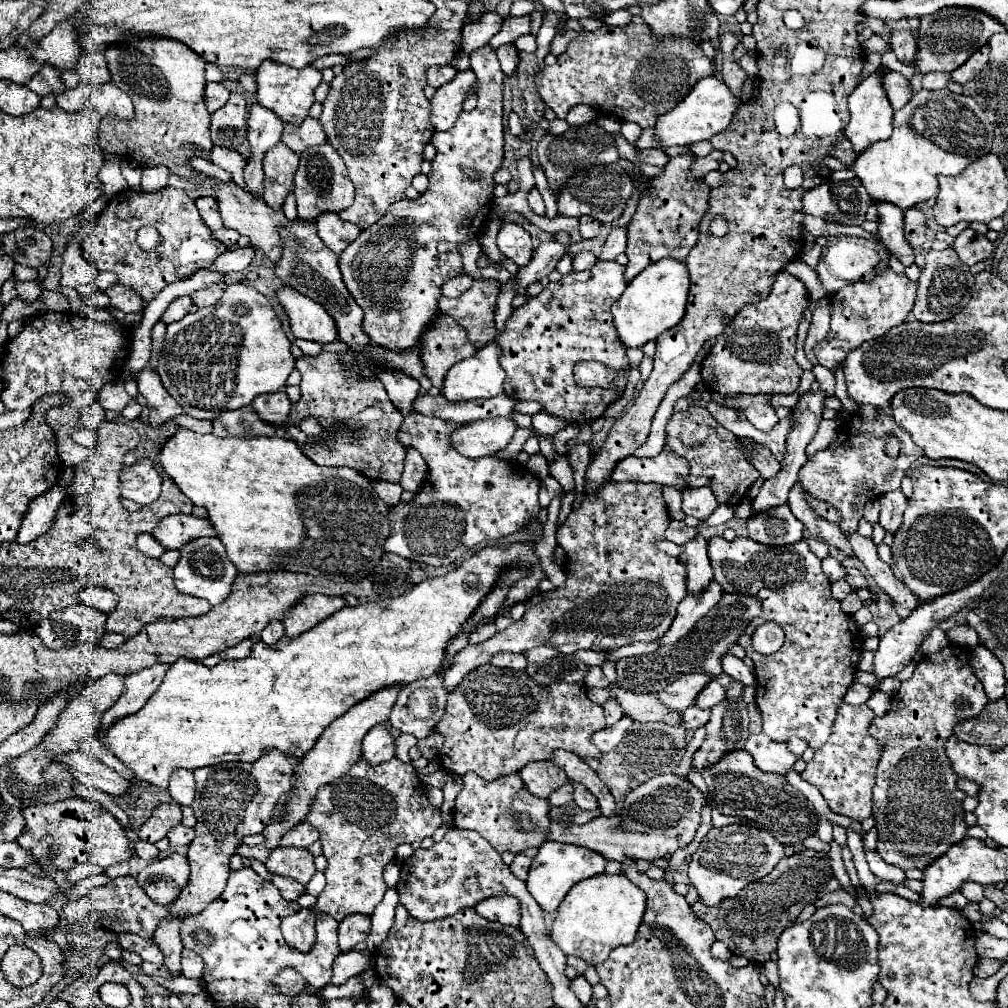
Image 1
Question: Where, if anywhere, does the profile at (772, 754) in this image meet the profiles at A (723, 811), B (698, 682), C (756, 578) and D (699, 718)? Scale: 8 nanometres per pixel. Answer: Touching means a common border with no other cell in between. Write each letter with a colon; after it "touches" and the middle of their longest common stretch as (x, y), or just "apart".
A: touches (758, 767)
B: apart
C: touches (773, 738)
D: apart

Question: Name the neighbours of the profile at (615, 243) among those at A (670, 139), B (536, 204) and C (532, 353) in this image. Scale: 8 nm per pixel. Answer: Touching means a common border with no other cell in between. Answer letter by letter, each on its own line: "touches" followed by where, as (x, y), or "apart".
A: apart
B: apart
C: touches (607, 259)

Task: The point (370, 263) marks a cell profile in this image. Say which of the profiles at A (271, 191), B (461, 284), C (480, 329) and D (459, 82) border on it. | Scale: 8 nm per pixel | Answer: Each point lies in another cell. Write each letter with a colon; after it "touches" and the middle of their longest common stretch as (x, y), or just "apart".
A: apart
B: touches (447, 280)
C: touches (437, 304)
D: touches (452, 125)

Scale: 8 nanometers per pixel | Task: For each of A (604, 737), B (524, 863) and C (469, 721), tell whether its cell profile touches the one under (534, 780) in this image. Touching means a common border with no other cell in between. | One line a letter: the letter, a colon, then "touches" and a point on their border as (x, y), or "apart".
A: apart
B: apart
C: touches (533, 761)

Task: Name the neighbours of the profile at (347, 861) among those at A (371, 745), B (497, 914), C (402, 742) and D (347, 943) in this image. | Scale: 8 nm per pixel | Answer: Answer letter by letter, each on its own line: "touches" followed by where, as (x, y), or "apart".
A: touches (375, 765)
B: apart
C: touches (401, 760)
D: touches (353, 914)

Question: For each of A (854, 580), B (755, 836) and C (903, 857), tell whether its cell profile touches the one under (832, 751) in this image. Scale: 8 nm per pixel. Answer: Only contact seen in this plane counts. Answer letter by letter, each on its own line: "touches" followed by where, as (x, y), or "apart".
A: apart
B: apart
C: touches (877, 764)

